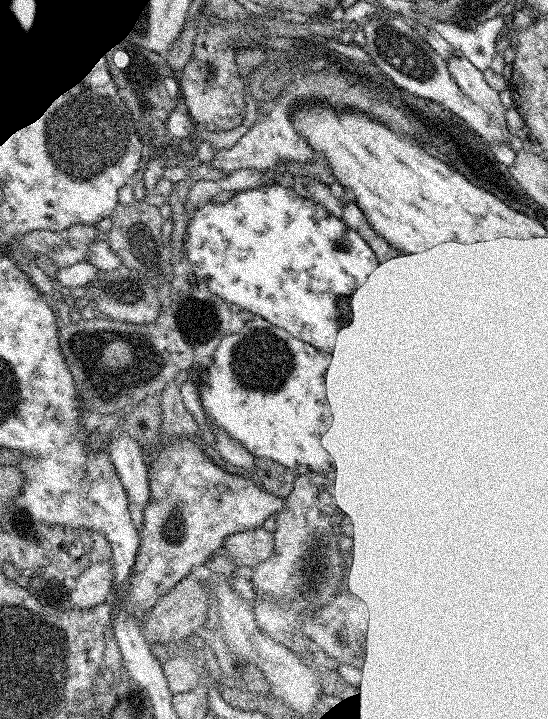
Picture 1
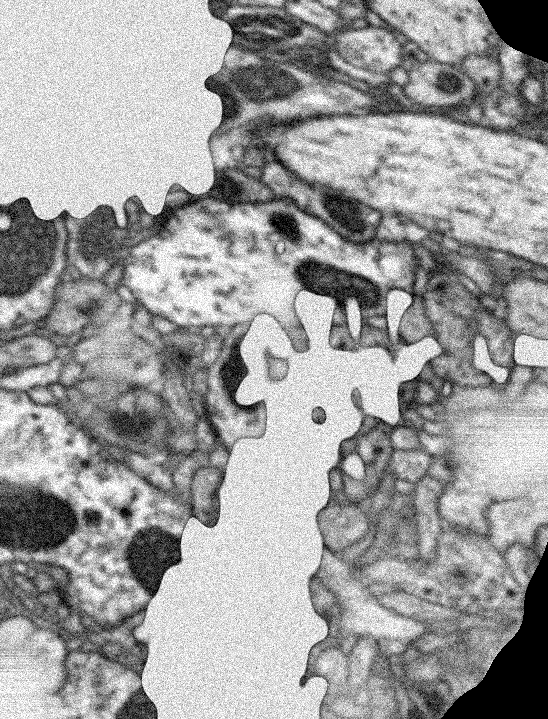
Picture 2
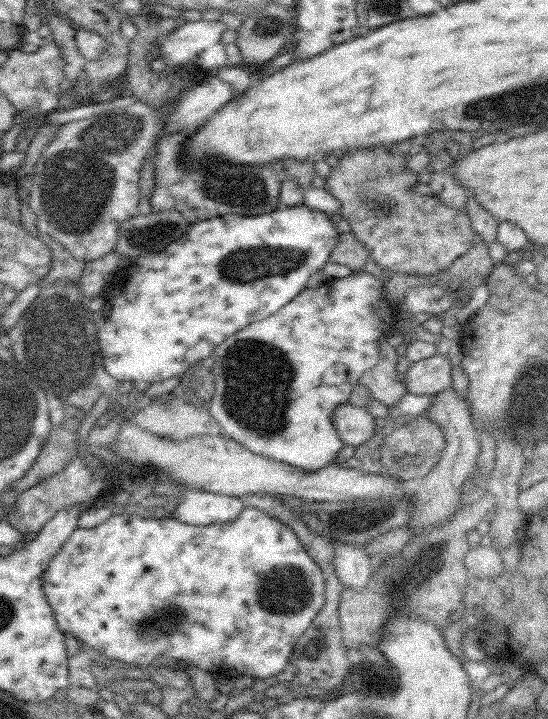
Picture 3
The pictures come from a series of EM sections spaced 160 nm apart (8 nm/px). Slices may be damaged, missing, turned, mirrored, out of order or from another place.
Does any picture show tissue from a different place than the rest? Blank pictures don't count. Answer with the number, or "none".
none

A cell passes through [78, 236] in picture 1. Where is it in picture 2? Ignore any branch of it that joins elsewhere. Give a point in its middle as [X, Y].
[31, 350]

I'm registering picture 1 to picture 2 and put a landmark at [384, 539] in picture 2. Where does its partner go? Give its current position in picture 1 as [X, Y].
[294, 569]

